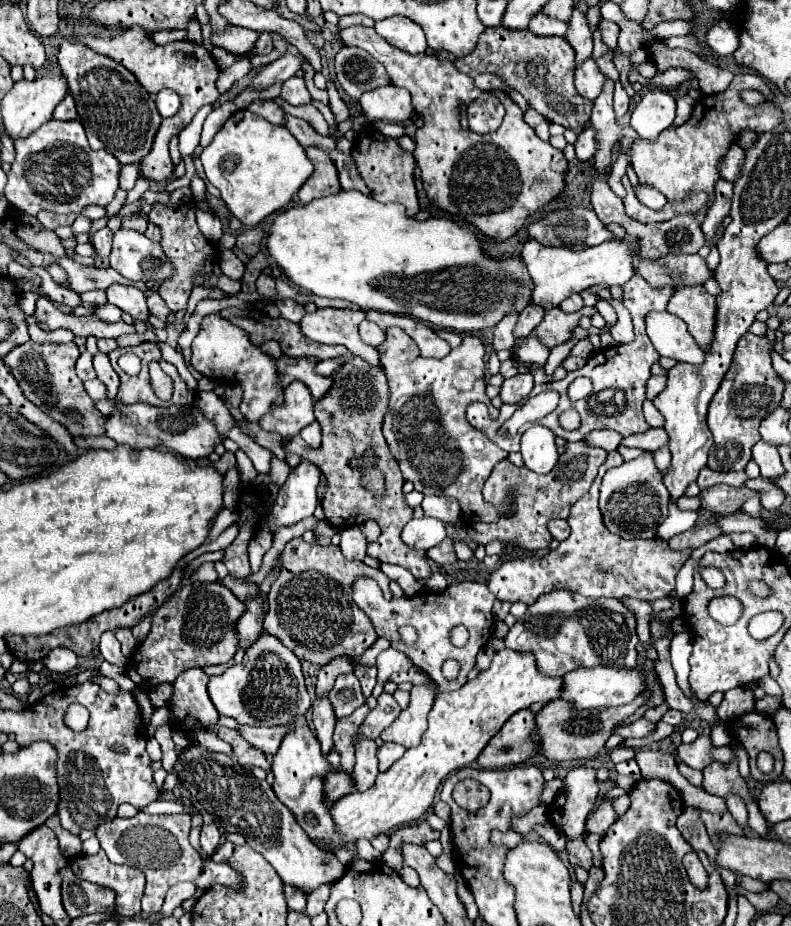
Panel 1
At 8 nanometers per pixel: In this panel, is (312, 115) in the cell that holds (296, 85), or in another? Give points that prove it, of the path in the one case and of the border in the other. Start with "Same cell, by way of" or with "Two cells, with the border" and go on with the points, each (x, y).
Two cells, with the border (279, 97), (281, 98), (281, 101), (287, 102), (292, 106), (301, 106), (302, 104), (312, 103)

